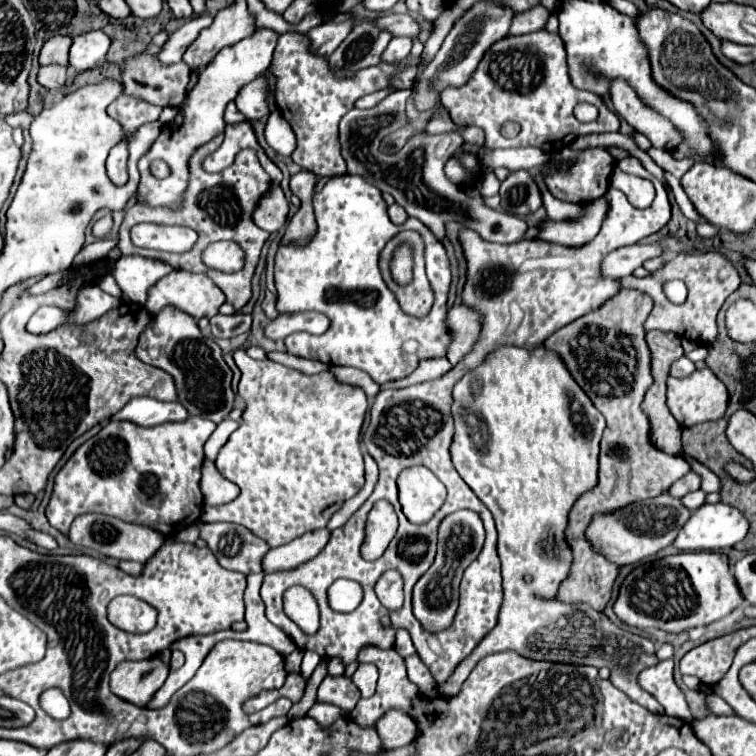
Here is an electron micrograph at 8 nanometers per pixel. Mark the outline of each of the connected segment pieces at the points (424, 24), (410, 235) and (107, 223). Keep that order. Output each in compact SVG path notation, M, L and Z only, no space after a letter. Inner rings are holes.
M408 10L408 14L410 14L414 19L416 19L421 27L420 34L418 35L418 38L420 41L422 41L422 44L425 45L427 40L429 39L431 35L431 28L433 27L433 22L430 22L428 20L423 19L419 14L412 13L411 11Z
M400 231L390 239L380 253L380 271L382 271L382 277L384 277L386 285L388 285L388 289L396 295L396 299L398 299L398 303L400 303L400 307L405 313L414 315L414 317L424 317L430 311L432 301L434 301L434 293L432 293L430 283L428 283L426 273L424 273L424 241L422 241L420 233L416 233L416 231ZM402 241L410 241L410 245L414 247L413 279L410 285L406 285L406 287L396 285L392 281L390 269L388 269L390 253L393 253L394 249Z
M108 214L99 221L97 221L93 226L93 234L98 239L104 238L110 234L113 224L112 215Z

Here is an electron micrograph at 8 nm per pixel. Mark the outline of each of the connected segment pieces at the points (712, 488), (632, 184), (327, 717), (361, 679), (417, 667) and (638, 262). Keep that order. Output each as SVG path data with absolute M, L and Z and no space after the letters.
M686 459L686 461L688 461L689 465L692 465L692 469L696 473L702 475L702 489L706 493L718 493L720 491L720 479L708 467L704 467L704 465L694 459Z
M618 167L612 171L610 187L624 191L634 207L648 207L654 201L654 185L648 179L628 175Z
M314 703L312 709L308 711L308 715L316 717L318 721L324 721L324 725L328 725L334 719L340 719L344 715L344 711L336 705L330 705L330 703Z
M360 663L358 669L352 675L352 681L356 683L356 687L360 689L362 697L372 697L376 691L376 680L378 678L378 670L372 663Z
M412 655L406 659L408 667L408 679L418 687L422 697L438 697L438 685L430 673L430 669L422 663L418 655Z
M660 243L616 249L604 259L602 271L608 277L626 277L626 275L632 275L634 269L642 267L644 261L648 261L652 257L660 257L662 253L664 253L664 247Z

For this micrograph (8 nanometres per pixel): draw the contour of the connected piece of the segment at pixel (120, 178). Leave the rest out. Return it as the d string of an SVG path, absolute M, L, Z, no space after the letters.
M122 141L120 145L116 145L110 155L108 155L108 161L106 161L106 167L108 167L108 177L116 183L116 185L124 185L128 179L128 169L126 169L126 157L128 157L128 151L126 151L126 141Z

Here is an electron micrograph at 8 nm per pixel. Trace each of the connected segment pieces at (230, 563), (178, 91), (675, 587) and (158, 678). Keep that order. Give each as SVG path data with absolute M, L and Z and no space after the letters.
M220 521L206 523L202 535L224 569L240 571L244 575L262 571L262 559L270 547L250 529Z
M140 53L134 59L126 61L126 69L122 73L122 83L124 83L124 93L134 95L150 105L158 107L180 107L180 103L186 97L186 87L190 79L190 69L184 63L176 65L158 65L154 55Z
M678 553L636 567L622 583L614 613L632 627L664 629L680 633L710 625L744 603L742 591L728 567L724 553Z
M160 657L144 661L124 661L110 675L110 689L120 699L146 707L152 695L162 687L168 677L168 665Z

